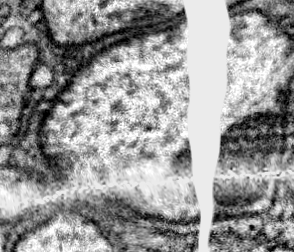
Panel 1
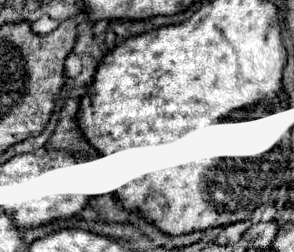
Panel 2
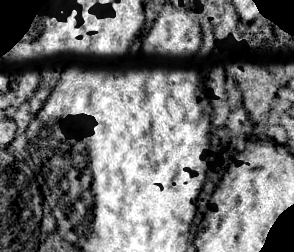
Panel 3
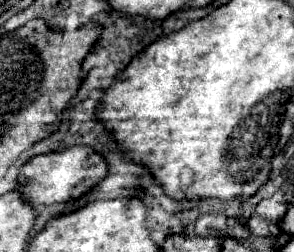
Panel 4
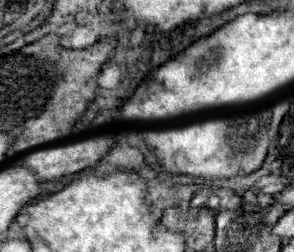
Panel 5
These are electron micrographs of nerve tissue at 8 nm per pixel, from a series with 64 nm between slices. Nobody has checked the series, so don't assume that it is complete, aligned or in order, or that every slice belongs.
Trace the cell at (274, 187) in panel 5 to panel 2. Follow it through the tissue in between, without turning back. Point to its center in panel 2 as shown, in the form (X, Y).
(260, 236)

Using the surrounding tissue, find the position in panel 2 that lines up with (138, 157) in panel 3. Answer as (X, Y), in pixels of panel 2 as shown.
(183, 84)

